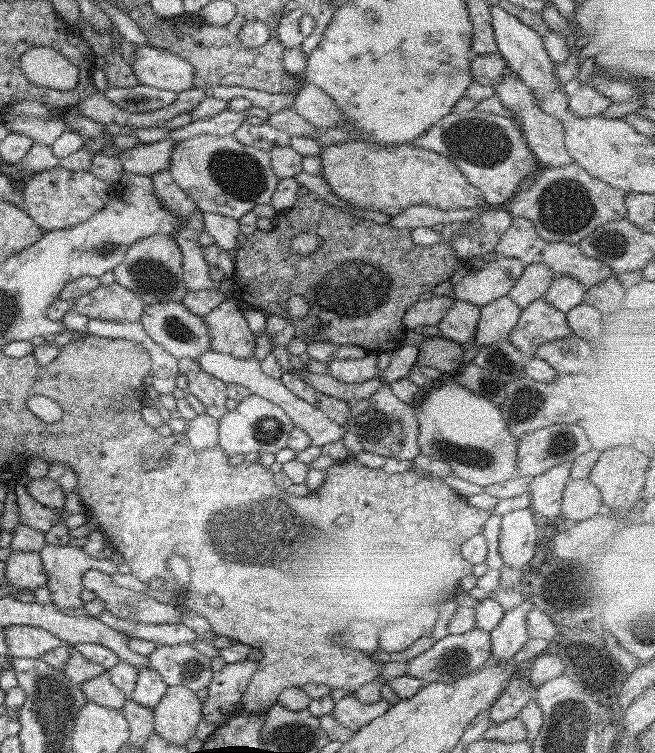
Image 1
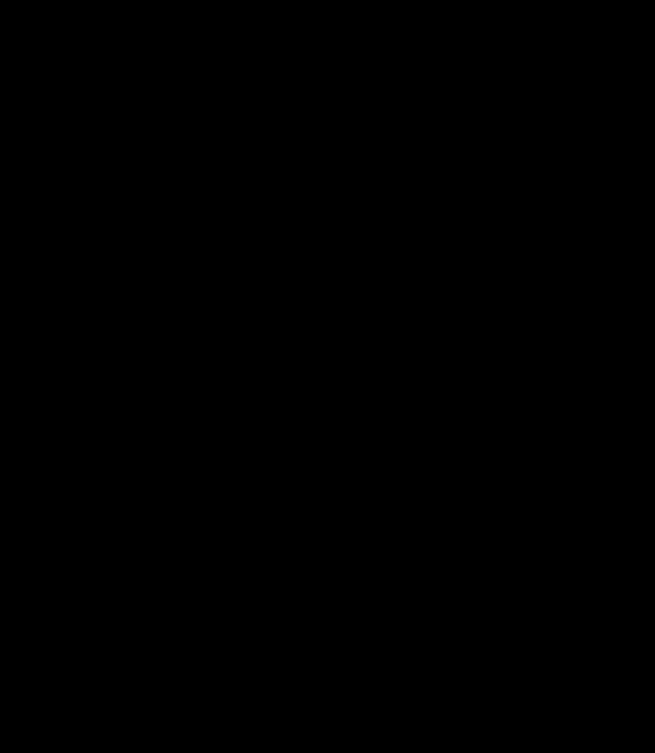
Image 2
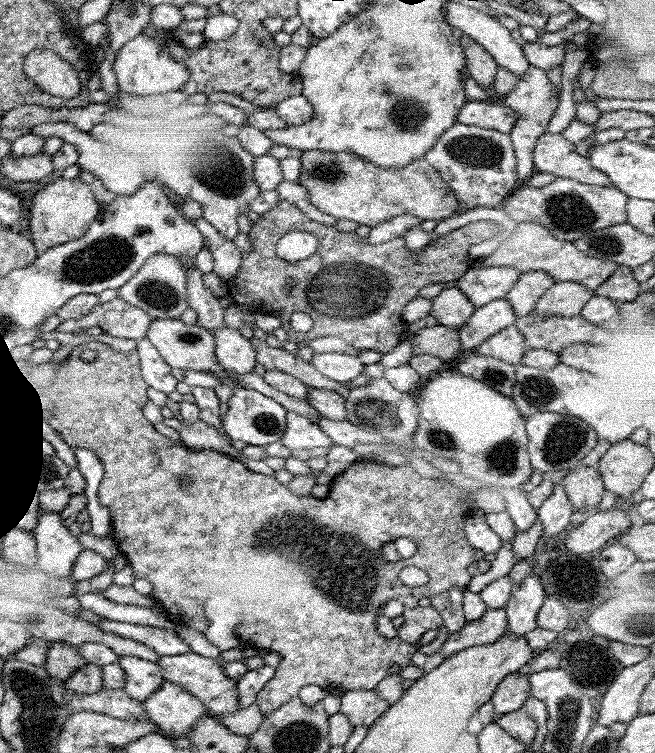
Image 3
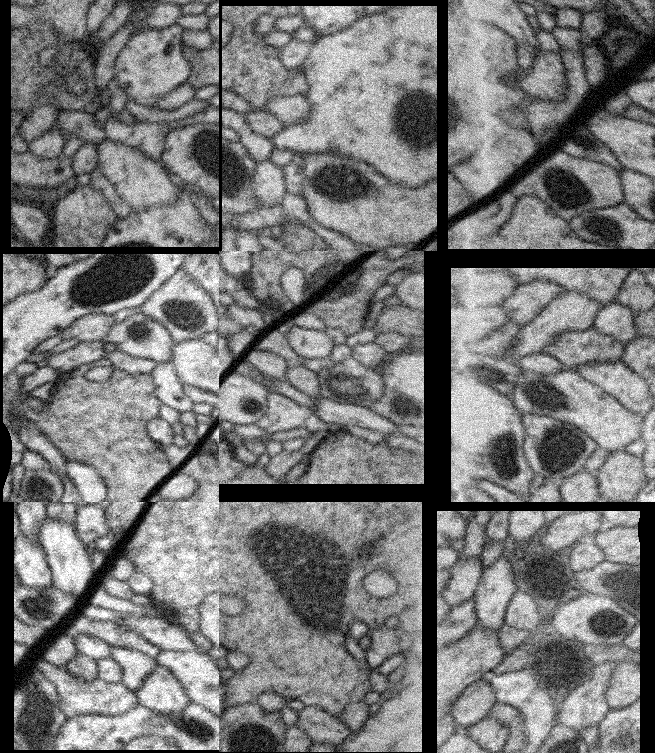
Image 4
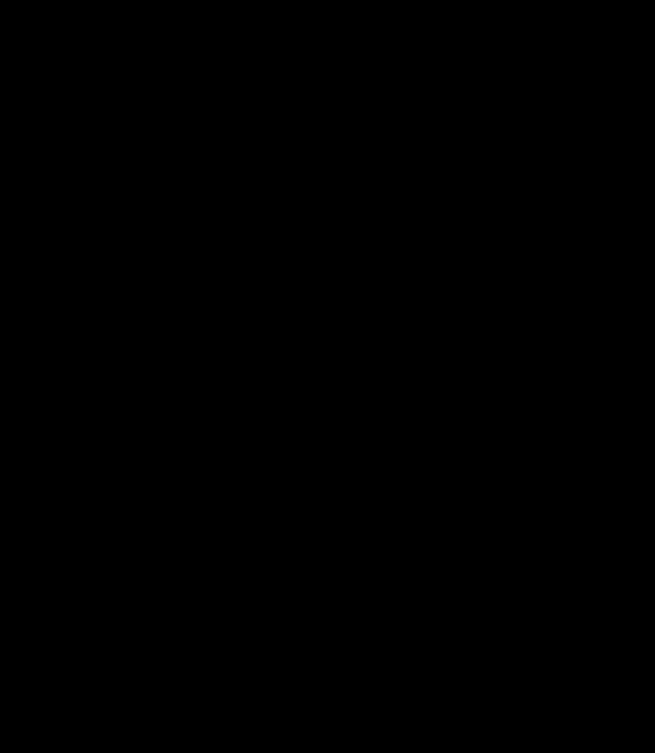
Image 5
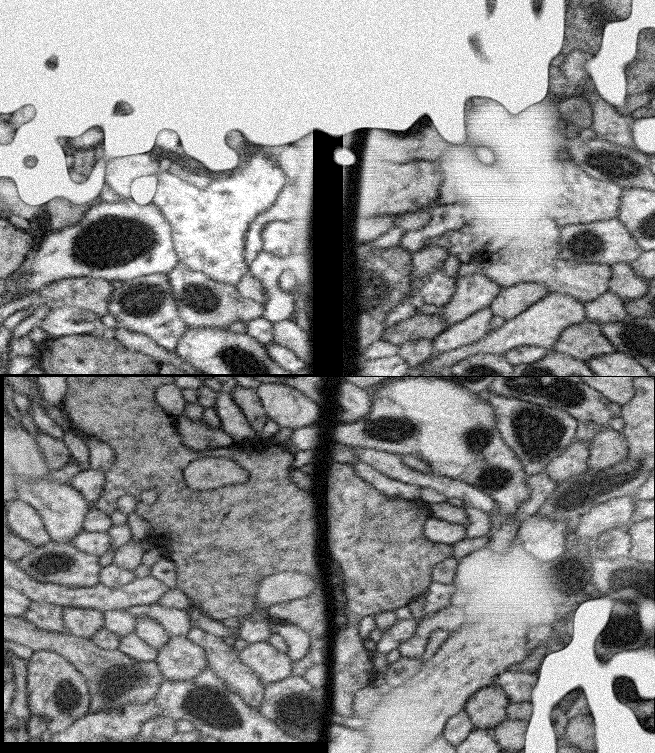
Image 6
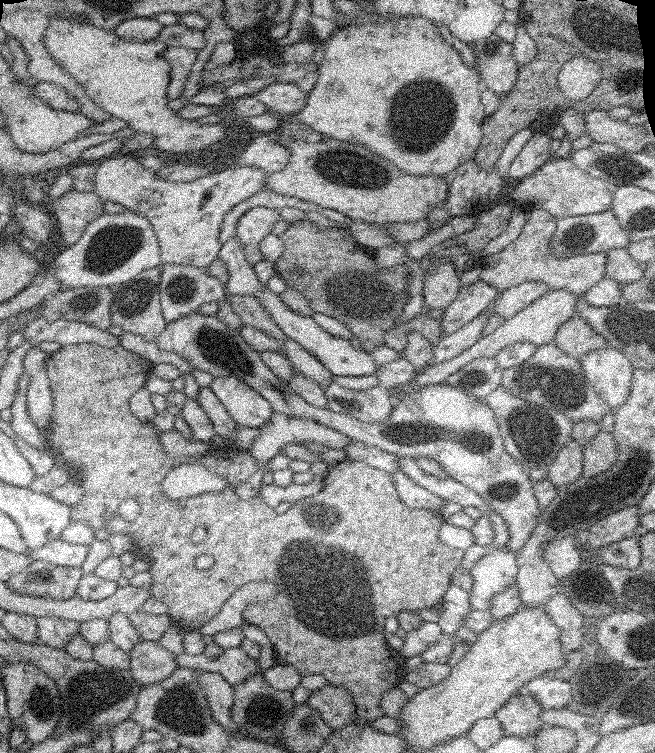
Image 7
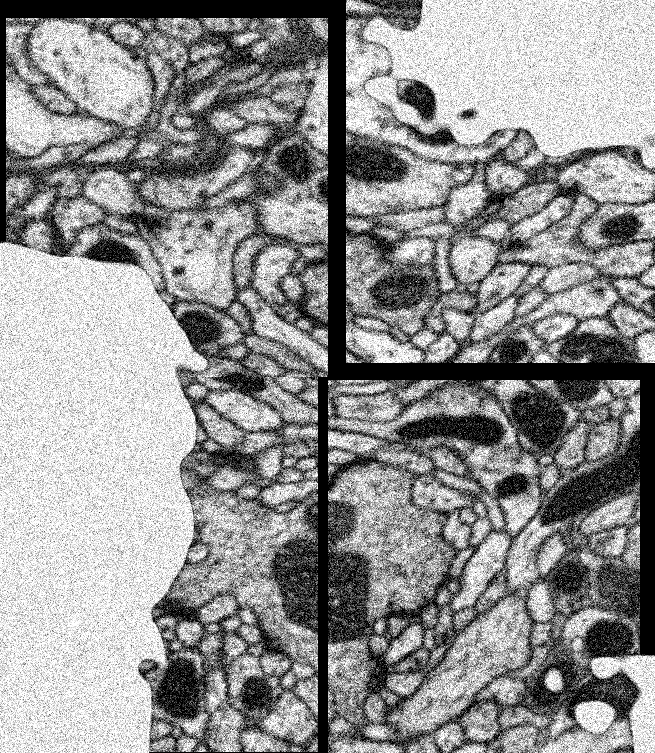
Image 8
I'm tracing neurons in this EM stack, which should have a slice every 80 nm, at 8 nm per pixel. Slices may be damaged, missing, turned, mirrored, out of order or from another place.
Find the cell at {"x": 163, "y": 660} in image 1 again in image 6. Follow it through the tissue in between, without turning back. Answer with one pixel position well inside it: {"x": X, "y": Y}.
{"x": 223, "y": 659}

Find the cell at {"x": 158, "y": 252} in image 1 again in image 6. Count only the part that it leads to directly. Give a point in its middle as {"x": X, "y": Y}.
{"x": 208, "y": 305}

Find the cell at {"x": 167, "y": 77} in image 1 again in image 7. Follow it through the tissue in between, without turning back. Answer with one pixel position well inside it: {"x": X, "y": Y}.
{"x": 129, "y": 77}

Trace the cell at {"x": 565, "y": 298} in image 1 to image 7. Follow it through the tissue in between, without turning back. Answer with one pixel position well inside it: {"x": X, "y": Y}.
{"x": 540, "y": 322}

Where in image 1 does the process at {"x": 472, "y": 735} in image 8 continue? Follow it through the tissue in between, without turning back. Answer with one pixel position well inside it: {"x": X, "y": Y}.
{"x": 513, "y": 700}

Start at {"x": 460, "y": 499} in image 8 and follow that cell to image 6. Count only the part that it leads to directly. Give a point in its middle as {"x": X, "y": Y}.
{"x": 396, "y": 489}

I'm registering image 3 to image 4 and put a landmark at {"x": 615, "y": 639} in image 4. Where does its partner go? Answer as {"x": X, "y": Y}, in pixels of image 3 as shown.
{"x": 647, "y": 640}

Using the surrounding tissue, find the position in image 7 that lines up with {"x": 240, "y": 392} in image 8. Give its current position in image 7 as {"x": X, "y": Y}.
{"x": 235, "y": 376}

